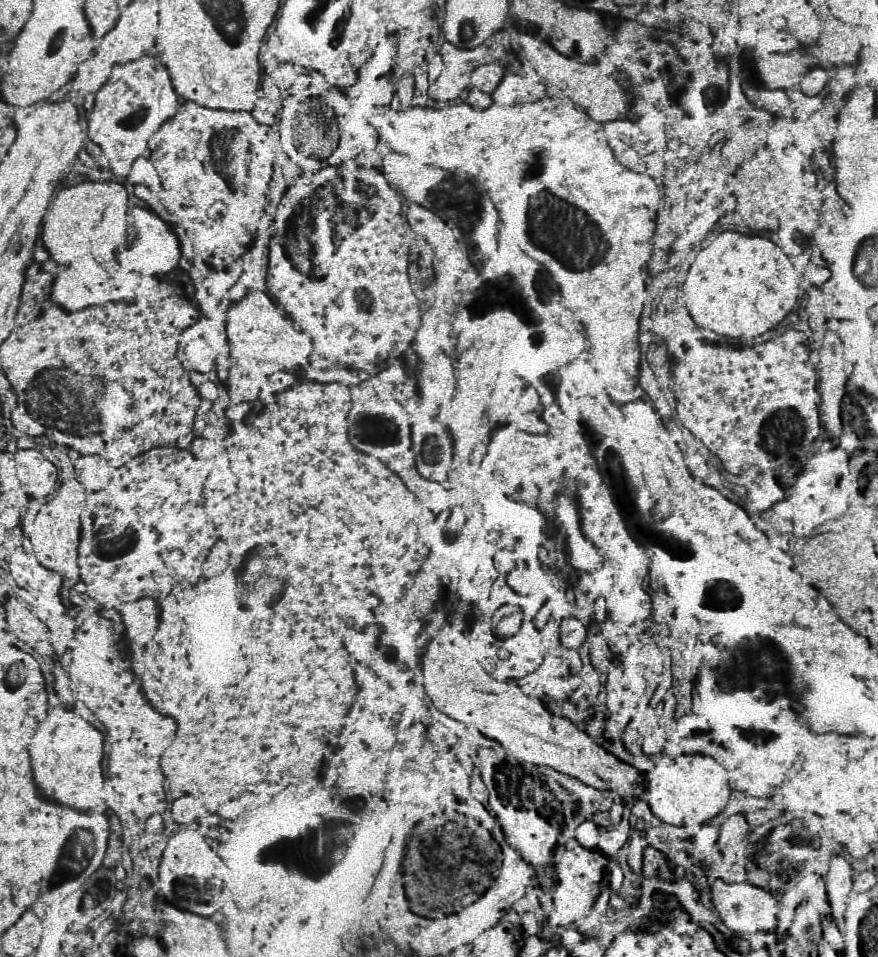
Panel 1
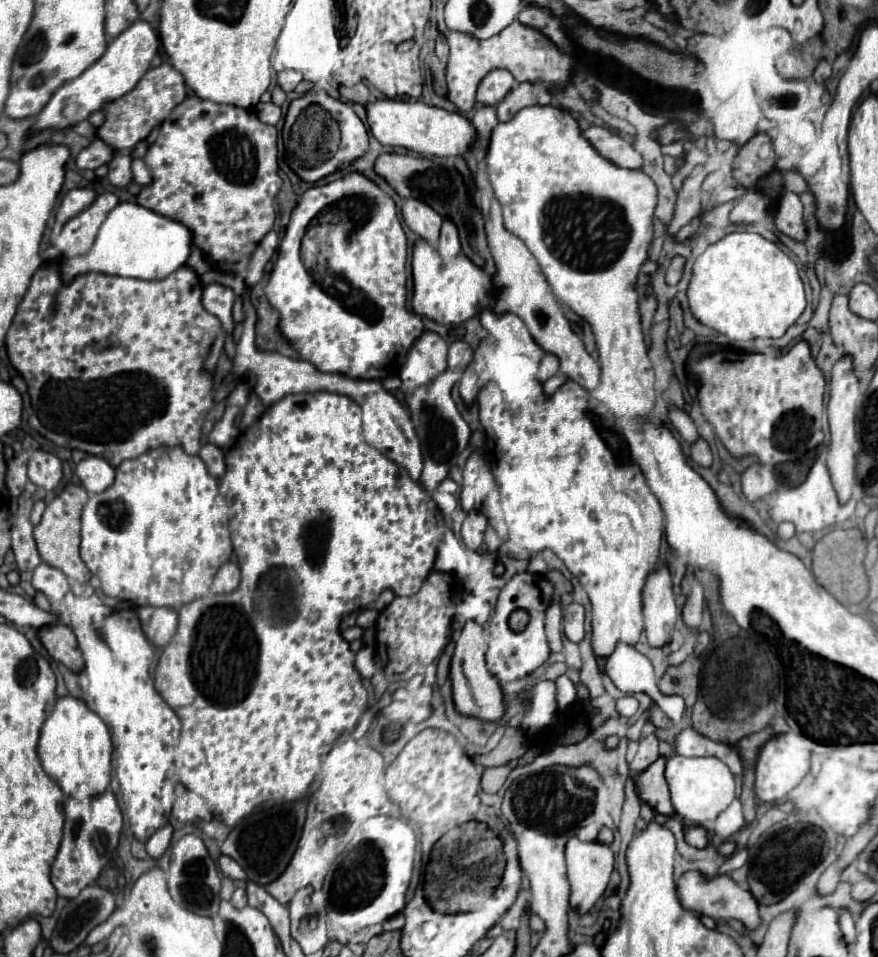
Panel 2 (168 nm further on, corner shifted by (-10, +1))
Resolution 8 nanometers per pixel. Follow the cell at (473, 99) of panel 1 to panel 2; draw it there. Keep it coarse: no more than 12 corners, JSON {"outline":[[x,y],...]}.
{"outline":[[476,109],[476,187],[496,259],[492,309],[514,313],[586,391],[598,363],[524,241],[502,223],[484,165],[496,109]]}

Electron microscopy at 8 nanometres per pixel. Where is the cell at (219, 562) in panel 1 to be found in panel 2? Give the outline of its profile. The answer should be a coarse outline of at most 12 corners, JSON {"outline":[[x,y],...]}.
{"outline":[[224,563],[212,593],[230,593],[240,583],[240,567]]}

